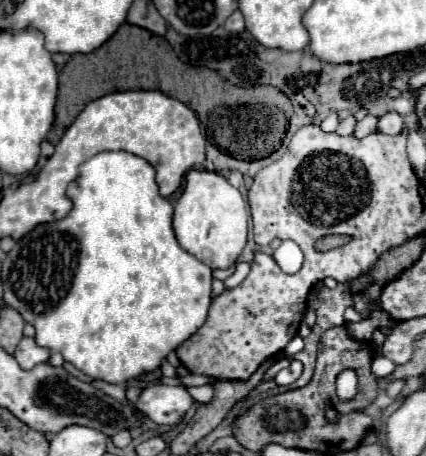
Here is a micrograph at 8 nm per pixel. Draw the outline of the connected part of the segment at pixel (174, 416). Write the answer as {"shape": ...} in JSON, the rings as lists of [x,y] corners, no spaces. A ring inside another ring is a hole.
{"shape":[[[153,384],[143,390],[137,400],[137,408],[155,424],[177,424],[195,400],[185,386]]]}

